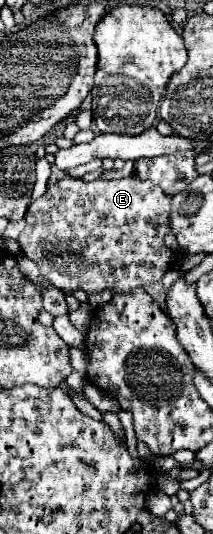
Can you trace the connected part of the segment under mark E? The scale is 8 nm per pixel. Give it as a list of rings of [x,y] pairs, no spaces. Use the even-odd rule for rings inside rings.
[[[136,175],[126,177],[126,179],[102,179],[102,177],[100,177],[100,179],[94,179],[94,181],[90,181],[90,183],[84,181],[84,179],[64,177],[64,179],[56,181],[56,183],[52,183],[40,199],[36,199],[36,201],[30,203],[30,209],[28,209],[28,213],[26,213],[26,227],[24,227],[24,231],[20,233],[18,243],[20,243],[22,251],[24,251],[24,255],[26,255],[28,259],[36,261],[38,267],[40,267],[40,271],[42,271],[46,277],[50,277],[50,281],[52,281],[56,287],[60,287],[62,291],[66,291],[66,293],[74,293],[76,289],[82,289],[82,291],[86,291],[88,295],[90,295],[90,293],[102,293],[102,291],[132,293],[132,289],[148,287],[150,283],[160,281],[160,279],[164,277],[164,273],[174,267],[174,263],[176,263],[176,259],[178,259],[180,249],[178,249],[178,245],[176,245],[176,235],[172,233],[172,229],[168,229],[170,199],[172,199],[172,197],[168,197],[158,185],[152,185],[150,181],[142,181],[142,179],[138,179]],[[62,245],[66,245],[68,251],[58,253],[58,249],[60,249]]]

